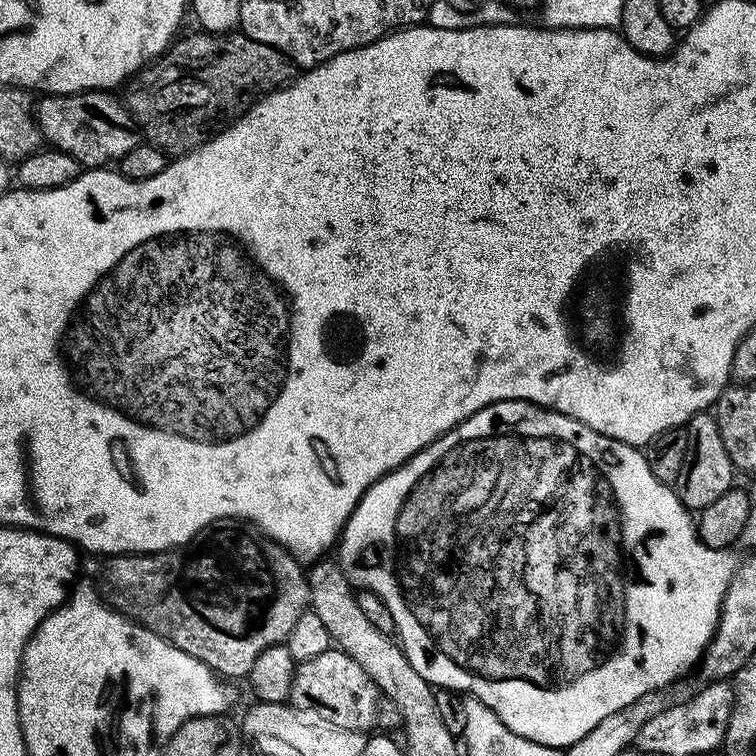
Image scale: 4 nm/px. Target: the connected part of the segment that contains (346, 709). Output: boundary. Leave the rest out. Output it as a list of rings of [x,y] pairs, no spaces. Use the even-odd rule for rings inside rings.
[[[331,648],[324,651],[317,658],[301,661],[296,667],[296,674],[292,680],[289,701],[291,705],[303,712],[310,712],[319,718],[322,724],[333,728],[340,728],[344,732],[367,733],[375,720],[378,712],[377,704],[380,691],[376,683],[365,672],[365,668],[347,652],[340,648]]]

